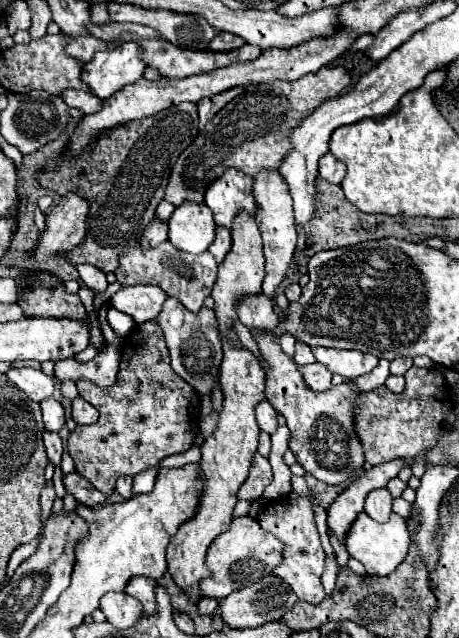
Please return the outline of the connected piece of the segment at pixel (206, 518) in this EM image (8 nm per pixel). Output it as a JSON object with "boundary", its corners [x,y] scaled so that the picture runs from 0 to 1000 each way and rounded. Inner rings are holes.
{"boundary":[[[488,539],[488,564],[479,571],[479,605],[488,614],[488,633],[475,658],[475,671],[462,683],[449,687],[440,699],[440,743],[444,743],[444,771],[436,784],[436,796],[418,815],[392,824],[392,831],[375,840],[362,865],[362,881],[366,881],[366,897],[383,918],[414,937],[414,944],[431,947],[440,928],[436,928],[436,912],[444,906],[458,906],[458,893],[444,881],[449,859],[458,850],[484,837],[501,818],[505,818],[505,803],[519,787],[514,771],[523,759],[540,749],[545,724],[549,715],[558,712],[562,702],[562,680],[566,671],[558,665],[553,639],[571,627],[580,627],[575,608],[580,608],[580,586],[558,564],[549,552],[536,545],[497,545]]]}

